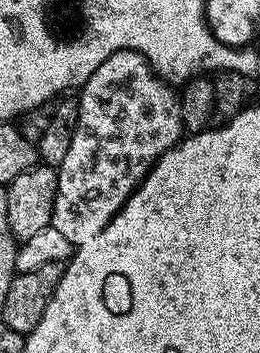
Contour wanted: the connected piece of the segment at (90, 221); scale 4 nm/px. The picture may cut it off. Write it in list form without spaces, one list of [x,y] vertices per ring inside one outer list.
[[[119,50],[107,58],[87,78],[79,88],[77,124],[73,128],[71,150],[63,158],[57,169],[57,193],[53,203],[53,222],[51,227],[59,230],[67,242],[79,246],[91,242],[111,218],[127,202],[130,194],[140,186],[145,175],[157,163],[164,152],[169,151],[182,139],[181,106],[178,93],[172,92],[170,85],[160,79],[141,52]]]

